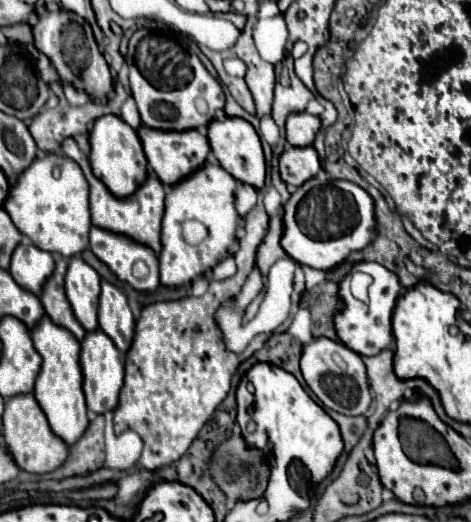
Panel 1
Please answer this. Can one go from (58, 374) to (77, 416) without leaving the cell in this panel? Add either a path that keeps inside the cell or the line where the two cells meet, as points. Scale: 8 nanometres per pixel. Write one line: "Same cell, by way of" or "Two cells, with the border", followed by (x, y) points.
Same cell, by way of (69, 397)

